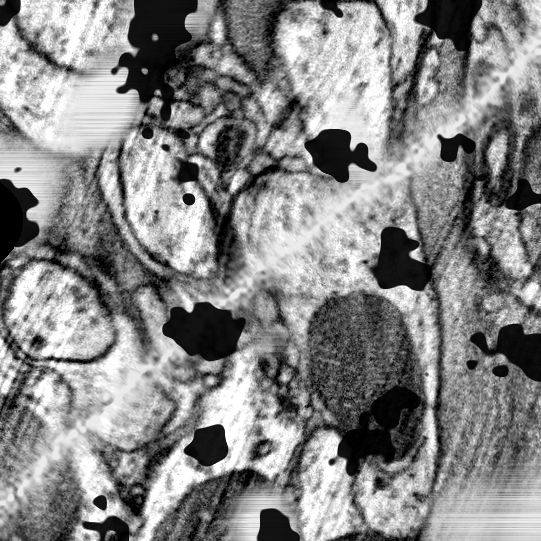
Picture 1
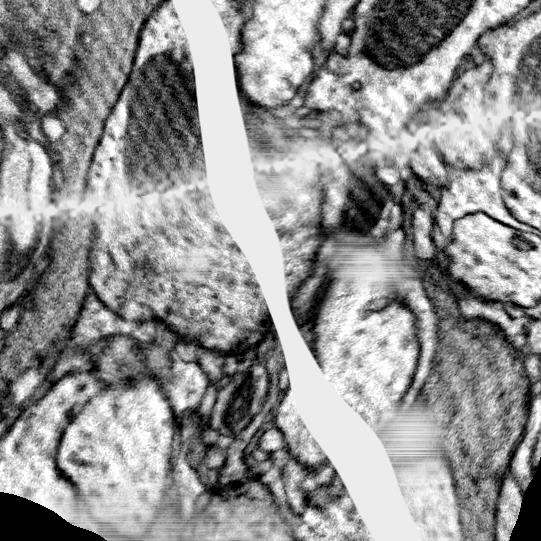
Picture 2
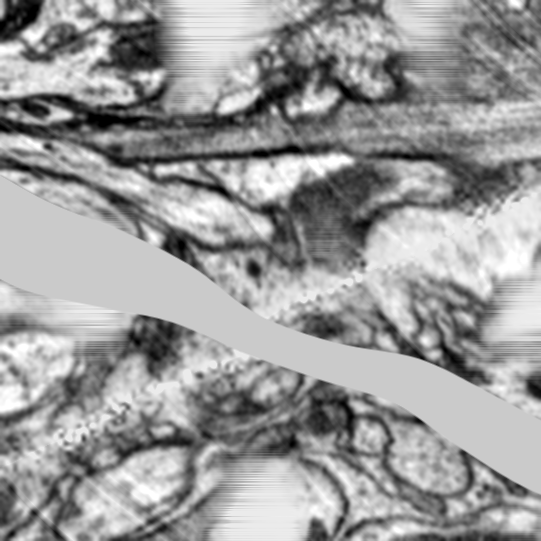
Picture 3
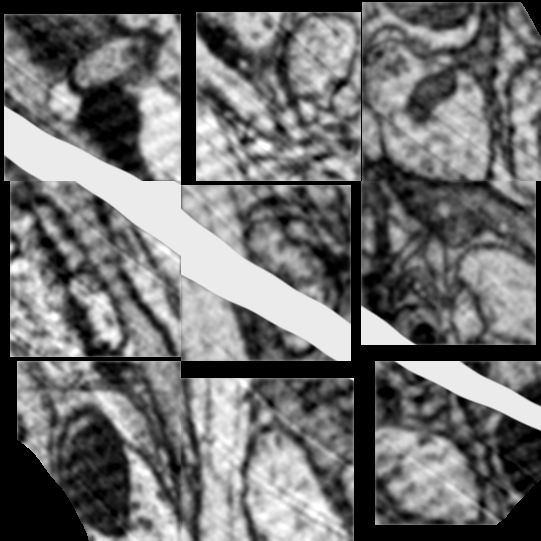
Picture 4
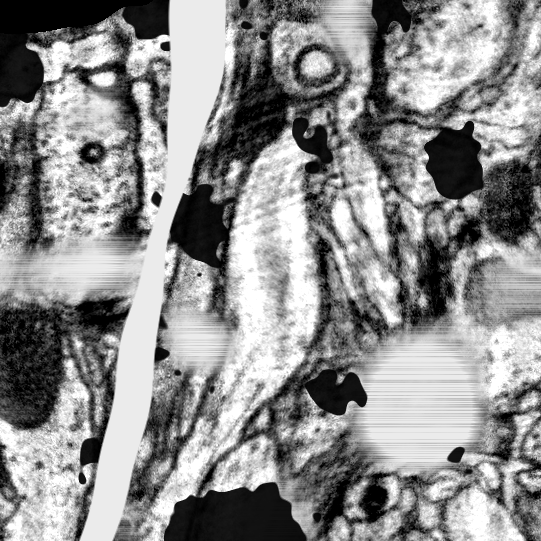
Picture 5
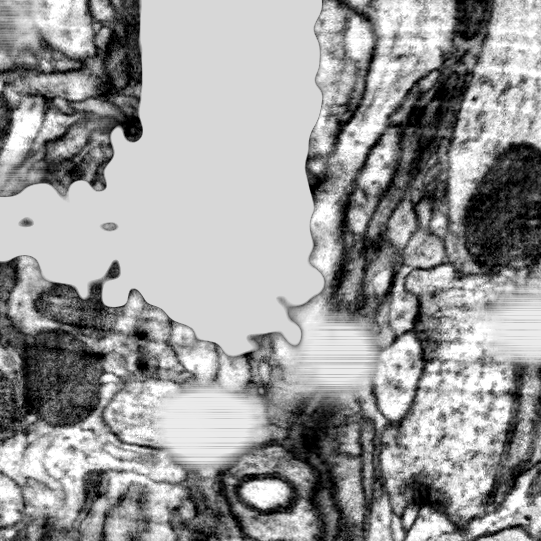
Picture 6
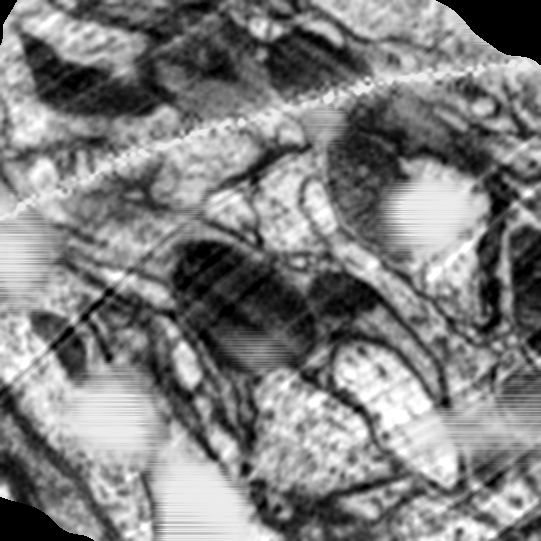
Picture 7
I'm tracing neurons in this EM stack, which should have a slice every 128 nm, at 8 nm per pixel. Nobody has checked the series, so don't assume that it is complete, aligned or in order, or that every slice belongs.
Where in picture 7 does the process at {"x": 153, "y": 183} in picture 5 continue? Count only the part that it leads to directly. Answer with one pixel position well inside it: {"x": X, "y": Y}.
{"x": 186, "y": 370}

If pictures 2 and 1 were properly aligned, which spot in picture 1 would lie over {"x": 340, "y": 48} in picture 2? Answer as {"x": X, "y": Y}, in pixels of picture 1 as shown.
{"x": 279, "y": 485}

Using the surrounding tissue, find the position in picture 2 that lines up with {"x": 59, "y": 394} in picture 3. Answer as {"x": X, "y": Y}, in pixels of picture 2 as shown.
{"x": 178, "y": 445}

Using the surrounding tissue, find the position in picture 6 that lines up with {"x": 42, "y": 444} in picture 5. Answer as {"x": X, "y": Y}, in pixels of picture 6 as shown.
{"x": 512, "y": 112}

